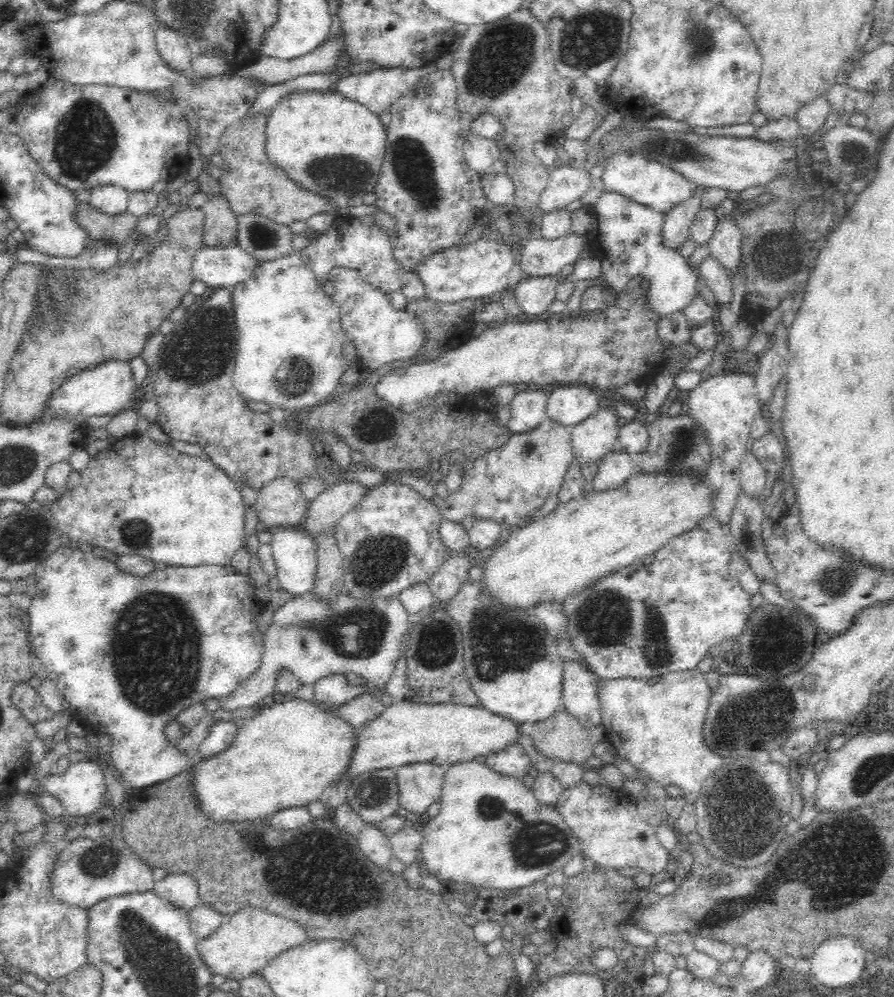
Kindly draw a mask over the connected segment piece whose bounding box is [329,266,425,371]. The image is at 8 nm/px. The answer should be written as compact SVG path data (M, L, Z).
M334 266L329 272L329 281L334 287L335 295L332 297L339 309L339 320L344 338L351 341L356 350L357 360L360 360L360 366L368 370L376 370L383 364L394 362L394 360L403 360L415 356L418 351L422 351L425 339L425 327L418 316L414 316L404 310L396 310L388 299L387 294L372 288L356 271L346 267Z

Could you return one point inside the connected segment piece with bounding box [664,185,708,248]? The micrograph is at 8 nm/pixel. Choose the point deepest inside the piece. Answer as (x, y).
(678, 222)

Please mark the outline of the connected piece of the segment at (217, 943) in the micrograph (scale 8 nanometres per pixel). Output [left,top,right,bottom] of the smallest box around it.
[195,906,307,981]

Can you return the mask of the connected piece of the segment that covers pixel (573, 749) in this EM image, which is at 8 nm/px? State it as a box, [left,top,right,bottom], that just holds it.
[527,709,594,765]

